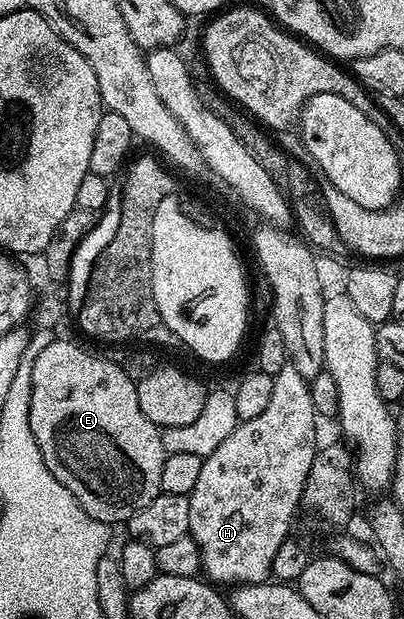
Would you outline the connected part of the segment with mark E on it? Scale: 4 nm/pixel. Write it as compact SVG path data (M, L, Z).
M51 339L48 347L40 351L36 363L32 363L32 401L28 419L48 471L72 491L80 507L84 507L92 519L100 519L111 527L117 526L117 521L129 522L132 514L148 507L148 503L162 492L160 471L164 471L167 455L162 430L140 411L135 378L128 376L117 360L97 357L74 341Z

